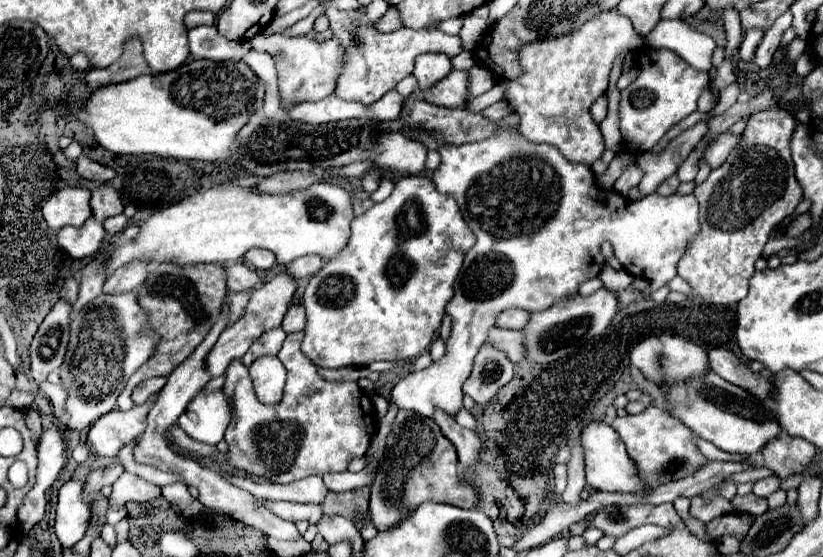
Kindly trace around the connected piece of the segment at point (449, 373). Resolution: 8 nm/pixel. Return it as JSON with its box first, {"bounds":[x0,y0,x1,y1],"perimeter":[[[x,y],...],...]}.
{"bounds":[392,129,700,417],"perimeter":[[[498,129],[498,133],[486,141],[478,141],[478,143],[468,143],[468,145],[448,145],[444,149],[440,149],[440,155],[442,155],[442,165],[432,173],[432,179],[438,187],[440,193],[446,193],[446,195],[452,195],[462,211],[462,217],[464,221],[468,223],[470,231],[476,235],[476,245],[468,251],[468,255],[464,257],[464,265],[460,269],[460,275],[454,283],[454,297],[450,299],[450,303],[446,305],[446,313],[452,317],[452,333],[446,341],[446,353],[442,359],[434,361],[430,367],[422,369],[422,371],[414,371],[410,375],[406,375],[404,379],[400,379],[396,383],[396,387],[392,389],[392,399],[394,403],[400,407],[400,409],[408,409],[408,411],[416,411],[424,417],[432,417],[436,409],[440,411],[446,411],[448,415],[456,415],[460,409],[462,409],[462,385],[464,381],[468,379],[470,371],[472,371],[472,363],[474,363],[474,357],[480,349],[480,345],[486,341],[486,333],[488,329],[494,325],[492,321],[492,315],[504,311],[504,309],[510,309],[510,307],[516,307],[516,309],[526,309],[526,311],[542,311],[542,309],[548,309],[552,303],[556,303],[558,299],[562,297],[568,297],[568,295],[574,295],[578,291],[578,285],[582,281],[588,281],[592,277],[598,277],[598,273],[602,271],[604,267],[604,257],[600,253],[600,243],[602,241],[608,241],[612,247],[614,247],[614,255],[616,259],[622,263],[624,271],[630,273],[632,277],[642,277],[642,279],[648,279],[648,281],[654,281],[654,289],[666,285],[674,275],[676,275],[676,263],[678,259],[684,255],[684,249],[686,249],[686,243],[696,235],[696,231],[700,229],[698,227],[698,201],[694,195],[670,195],[670,197],[660,197],[658,193],[654,193],[654,203],[648,203],[644,199],[640,201],[628,201],[626,197],[622,195],[616,195],[616,191],[604,191],[604,189],[598,189],[594,185],[594,173],[590,171],[590,167],[582,165],[582,163],[570,163],[562,157],[562,153],[554,147],[554,145],[536,145],[536,143],[530,143],[526,141],[520,133],[512,133],[512,131],[504,131],[504,129]]]}

